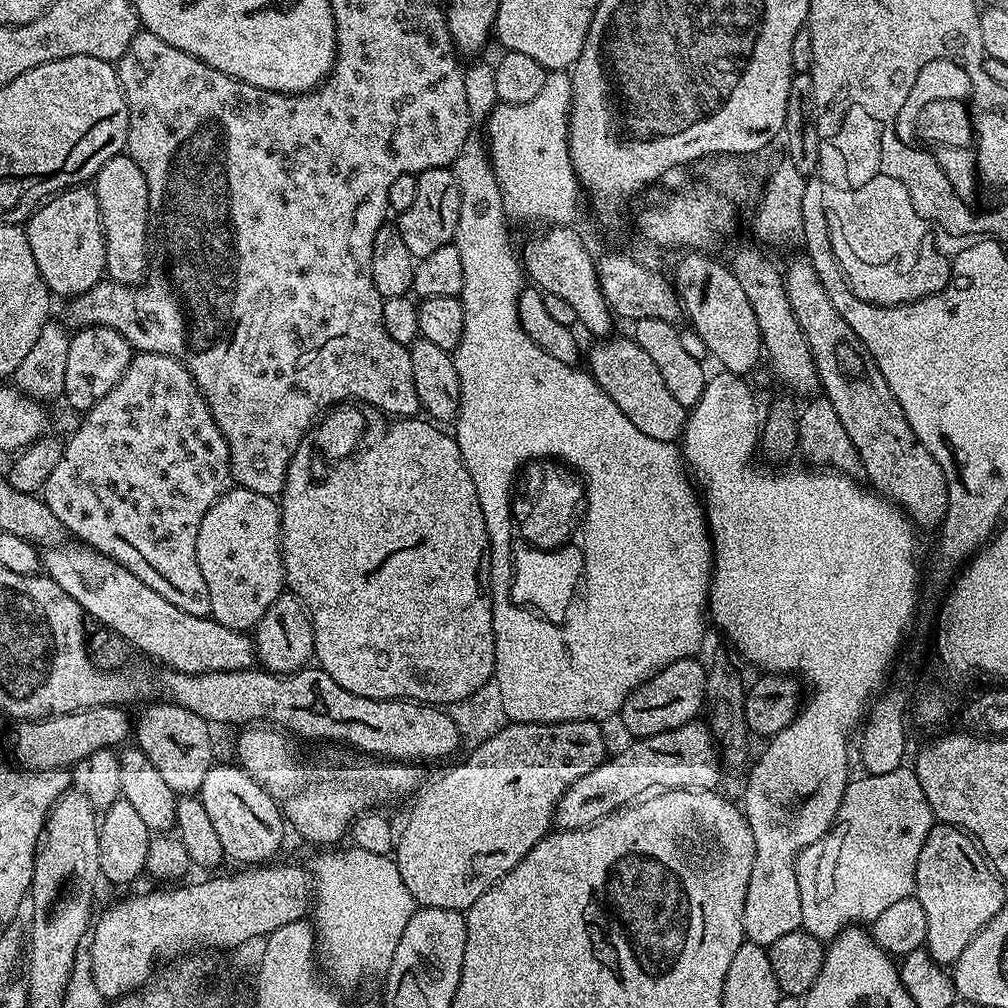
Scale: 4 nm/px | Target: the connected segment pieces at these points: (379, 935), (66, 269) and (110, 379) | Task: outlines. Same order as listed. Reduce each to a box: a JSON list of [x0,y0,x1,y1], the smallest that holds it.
[[310,846,418,985],[26,186,106,298],[63,324,134,414]]

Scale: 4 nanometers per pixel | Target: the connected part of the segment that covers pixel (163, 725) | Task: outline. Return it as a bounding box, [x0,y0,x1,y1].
[134,703,214,794]

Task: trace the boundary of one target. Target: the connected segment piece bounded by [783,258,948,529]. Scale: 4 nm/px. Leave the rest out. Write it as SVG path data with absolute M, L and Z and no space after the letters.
M807 258L799 259L790 261L788 268L783 269L786 298L790 298L802 334L806 334L823 395L834 406L834 414L842 418L842 426L846 426L846 434L850 434L860 455L867 483L885 500L903 508L913 525L935 529L948 509L948 487L942 466L934 462L934 454L930 454L930 450L918 442L914 430L910 430L910 422L906 422L898 398L894 398L890 386L886 386L882 370L878 370L858 334L850 330L850 322L846 322L834 302L830 302L814 266Z

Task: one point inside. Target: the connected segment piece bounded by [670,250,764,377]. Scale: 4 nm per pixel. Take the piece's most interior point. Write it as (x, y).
(717, 308)

